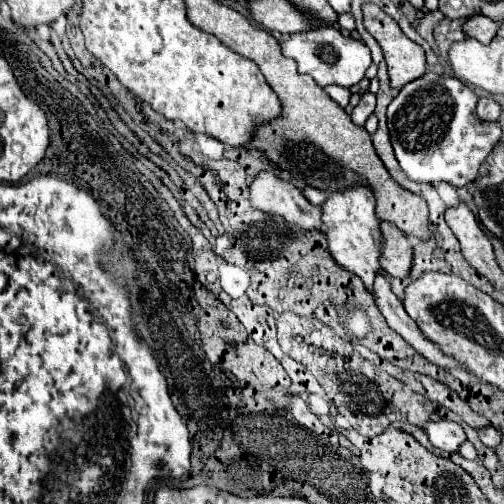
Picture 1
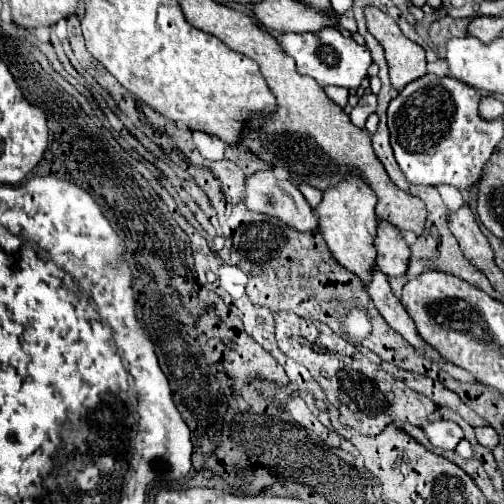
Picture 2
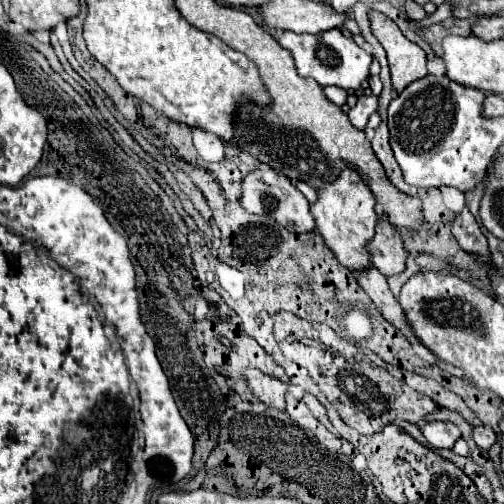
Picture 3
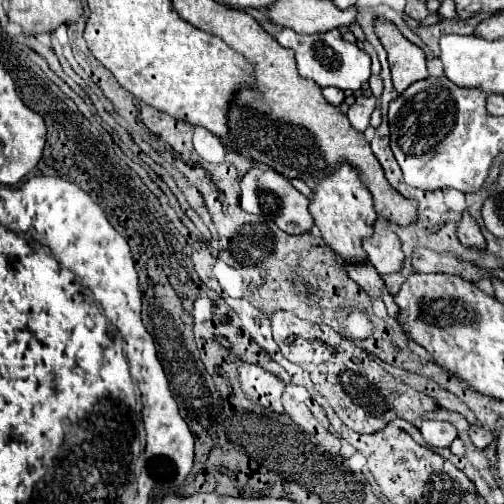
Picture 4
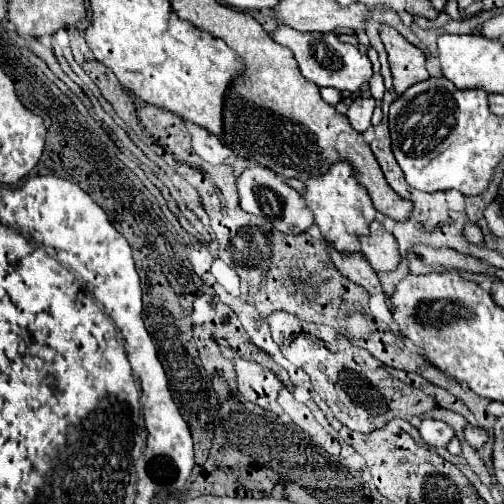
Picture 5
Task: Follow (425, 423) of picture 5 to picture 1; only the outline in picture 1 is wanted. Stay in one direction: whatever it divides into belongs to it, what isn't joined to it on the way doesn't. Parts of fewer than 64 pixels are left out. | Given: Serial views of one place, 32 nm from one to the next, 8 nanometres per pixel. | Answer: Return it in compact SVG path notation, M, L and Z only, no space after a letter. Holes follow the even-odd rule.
M450 420L428 422L426 432L428 432L430 444L434 448L440 448L440 450L446 450L446 452L458 452L460 444L466 440L462 426L456 424L456 422L450 422Z

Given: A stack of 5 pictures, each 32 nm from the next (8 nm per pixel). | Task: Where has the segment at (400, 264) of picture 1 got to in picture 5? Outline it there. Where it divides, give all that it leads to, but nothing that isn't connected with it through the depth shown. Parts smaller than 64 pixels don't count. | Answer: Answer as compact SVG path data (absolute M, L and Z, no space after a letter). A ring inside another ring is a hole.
M374 220L370 224L370 236L360 238L362 244L362 254L366 260L372 264L376 272L392 272L400 264L400 250L398 250L398 240L394 238L392 232L384 230L384 226Z

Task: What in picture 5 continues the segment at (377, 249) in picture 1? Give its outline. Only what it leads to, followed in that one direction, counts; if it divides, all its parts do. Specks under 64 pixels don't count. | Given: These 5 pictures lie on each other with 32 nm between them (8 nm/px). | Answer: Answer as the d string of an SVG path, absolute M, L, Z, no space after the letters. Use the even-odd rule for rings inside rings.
M334 164L330 172L322 178L306 182L308 192L304 194L308 210L314 216L316 226L320 228L326 242L330 242L342 254L360 254L358 236L368 236L370 222L376 218L376 210L366 188L356 180L352 166Z

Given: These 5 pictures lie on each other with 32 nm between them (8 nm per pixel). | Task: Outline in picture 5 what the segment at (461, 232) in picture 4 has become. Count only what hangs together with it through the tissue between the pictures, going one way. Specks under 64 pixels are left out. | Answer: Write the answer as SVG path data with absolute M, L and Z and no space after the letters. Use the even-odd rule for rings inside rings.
M466 222L464 224L464 230L462 230L464 238L470 242L470 244L484 244L484 236L482 236L482 230L474 224L474 222Z

